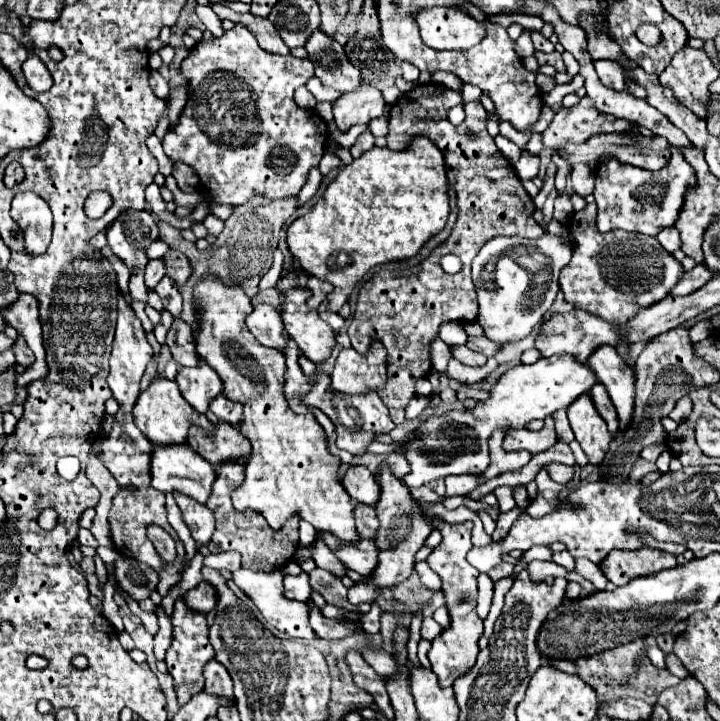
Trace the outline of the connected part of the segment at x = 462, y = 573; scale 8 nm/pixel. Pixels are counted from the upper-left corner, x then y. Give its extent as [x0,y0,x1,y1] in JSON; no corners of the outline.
[427,519,483,687]

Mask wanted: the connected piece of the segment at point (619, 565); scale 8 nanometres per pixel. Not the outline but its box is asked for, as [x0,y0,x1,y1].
[601,549,677,585]

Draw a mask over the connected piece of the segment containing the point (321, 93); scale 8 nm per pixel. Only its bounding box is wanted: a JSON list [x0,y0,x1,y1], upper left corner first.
[305,76,339,101]

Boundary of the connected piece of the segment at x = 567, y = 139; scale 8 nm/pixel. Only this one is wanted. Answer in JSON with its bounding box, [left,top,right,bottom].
[543,97,635,149]

